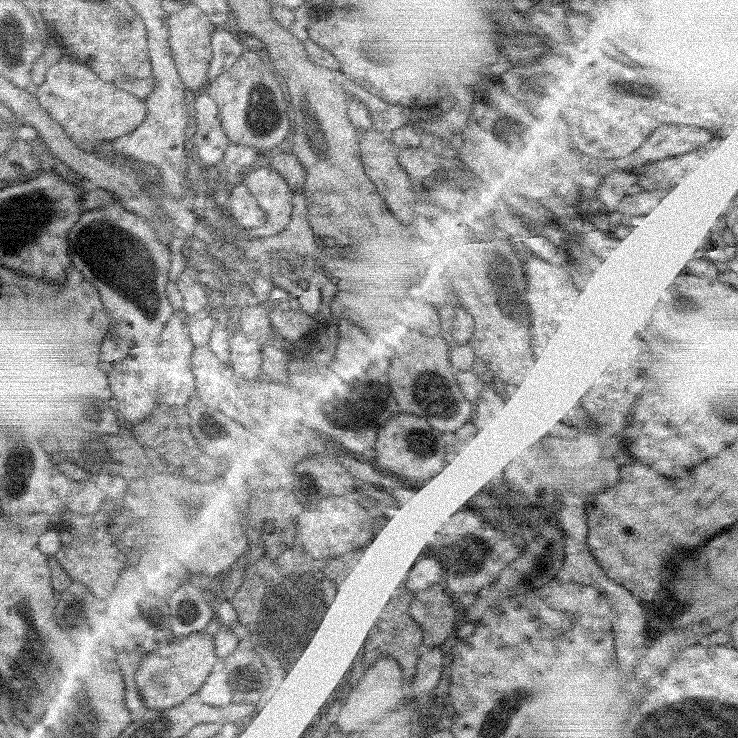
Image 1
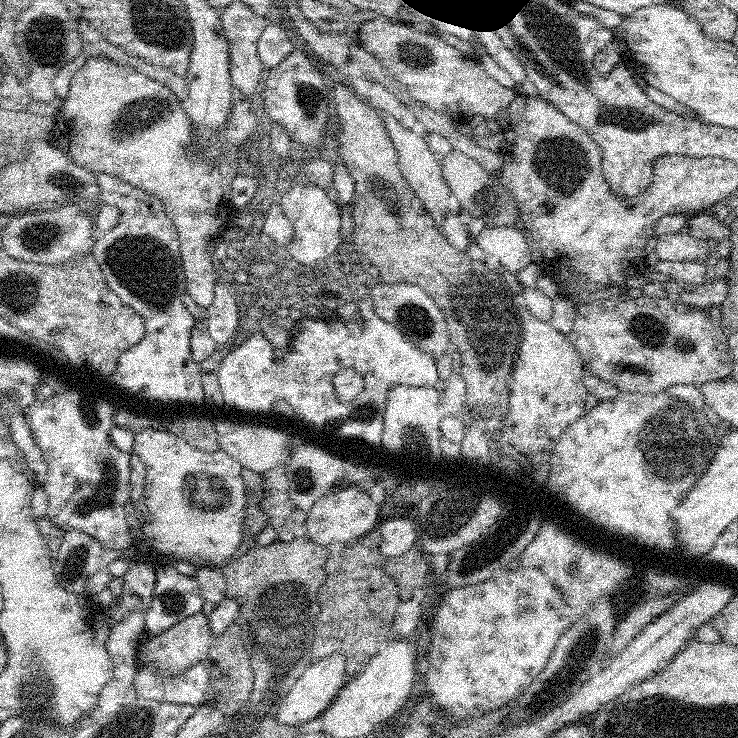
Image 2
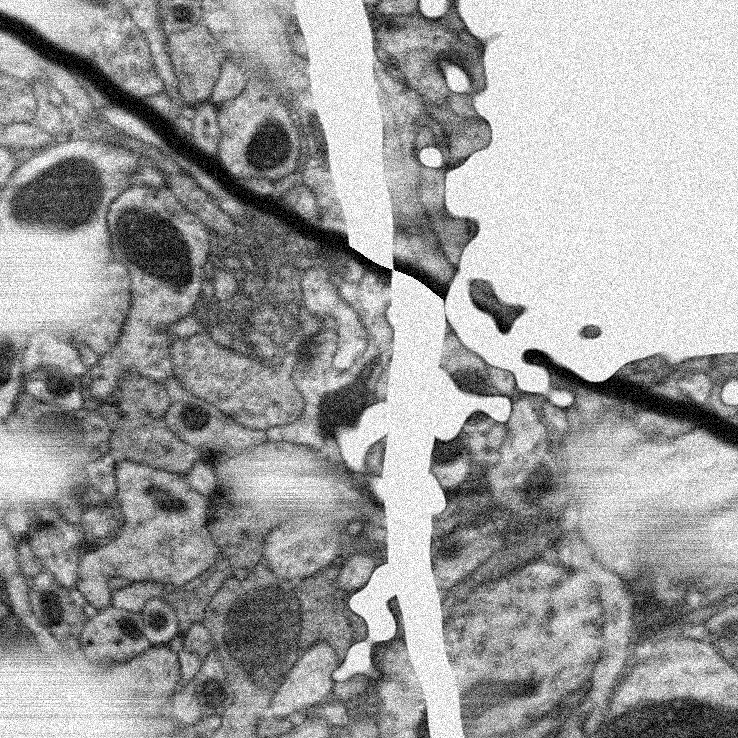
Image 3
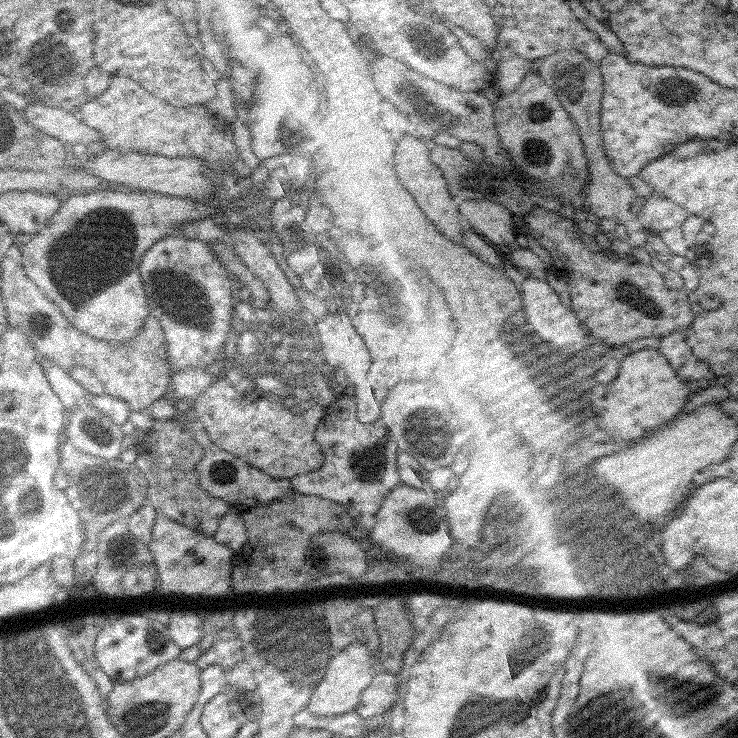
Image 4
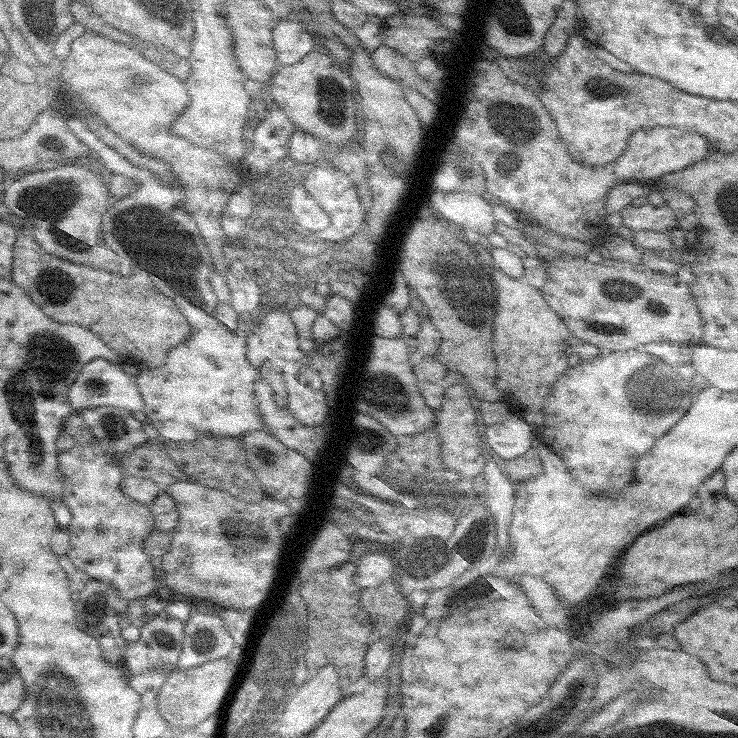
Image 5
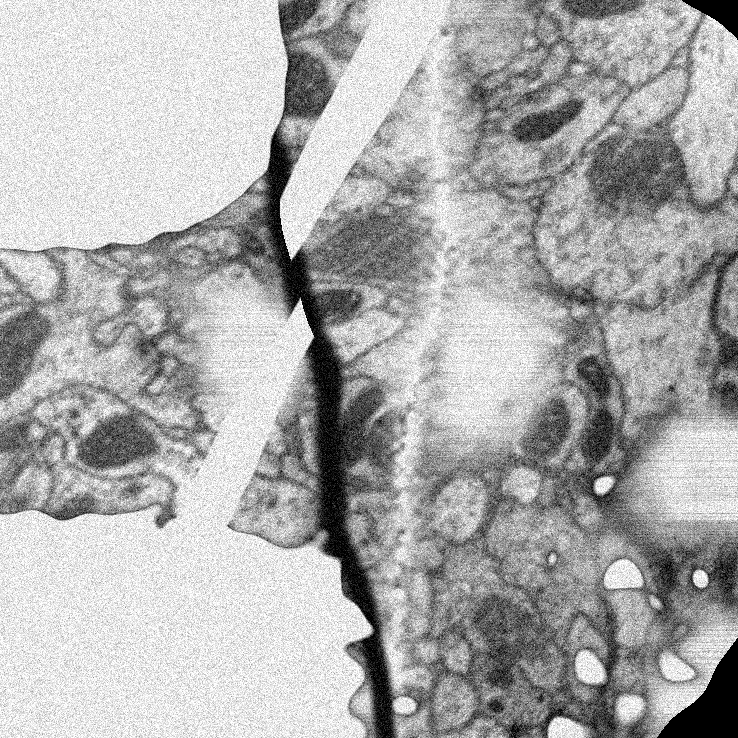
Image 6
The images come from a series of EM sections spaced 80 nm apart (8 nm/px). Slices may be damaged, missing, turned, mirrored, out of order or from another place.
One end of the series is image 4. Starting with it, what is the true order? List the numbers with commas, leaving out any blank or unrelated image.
4, 3, 1, 5, 2, 6

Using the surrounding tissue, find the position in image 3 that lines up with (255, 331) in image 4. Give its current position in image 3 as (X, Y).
(230, 278)

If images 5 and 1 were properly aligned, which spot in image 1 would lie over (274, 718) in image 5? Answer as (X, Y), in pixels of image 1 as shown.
(328, 721)

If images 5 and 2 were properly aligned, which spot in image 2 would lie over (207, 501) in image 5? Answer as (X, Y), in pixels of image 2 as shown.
(170, 452)

